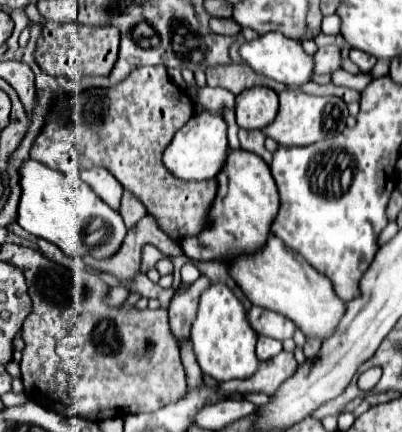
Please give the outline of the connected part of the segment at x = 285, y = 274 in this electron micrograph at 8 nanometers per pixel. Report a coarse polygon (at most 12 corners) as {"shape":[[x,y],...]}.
{"shape":[[275,235],[229,261],[253,305],[307,337],[333,335],[345,301]]}

